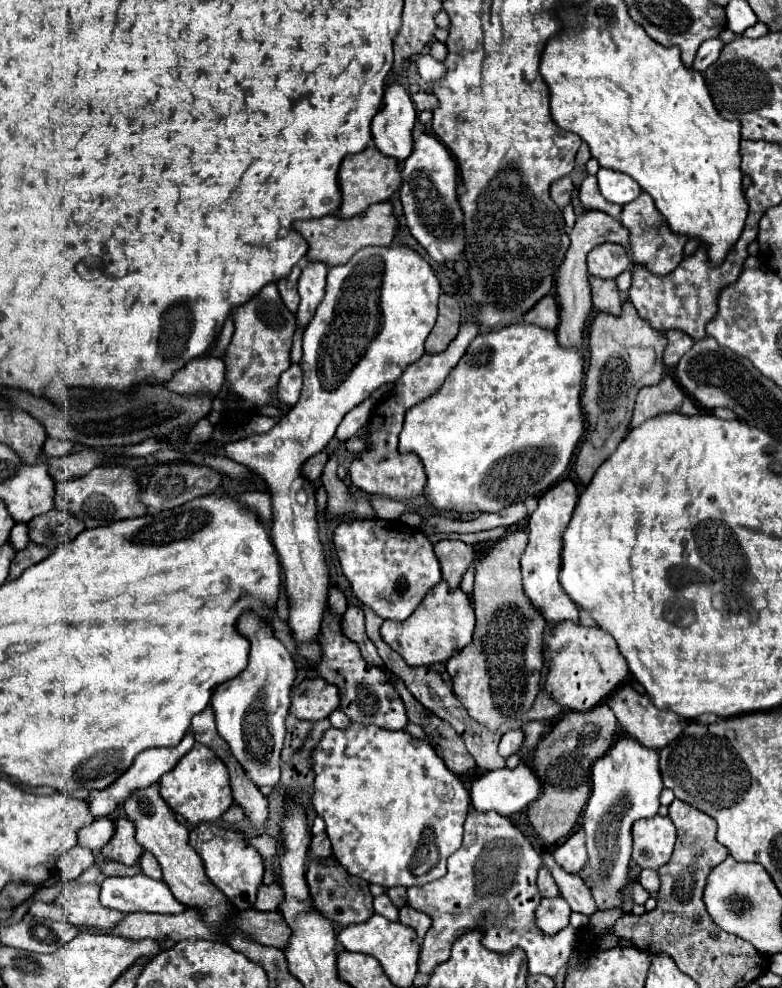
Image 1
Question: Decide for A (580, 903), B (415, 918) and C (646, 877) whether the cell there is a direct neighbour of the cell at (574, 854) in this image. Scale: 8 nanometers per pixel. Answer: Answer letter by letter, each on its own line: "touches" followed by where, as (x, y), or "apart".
A: touches (560, 865)
B: apart
C: apart

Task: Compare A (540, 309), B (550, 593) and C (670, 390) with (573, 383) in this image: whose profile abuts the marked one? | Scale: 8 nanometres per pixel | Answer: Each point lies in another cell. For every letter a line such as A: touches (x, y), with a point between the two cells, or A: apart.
A: touches (538, 326)
B: touches (551, 486)
C: apart

